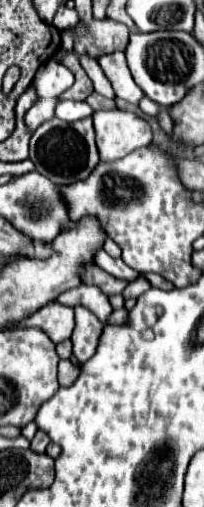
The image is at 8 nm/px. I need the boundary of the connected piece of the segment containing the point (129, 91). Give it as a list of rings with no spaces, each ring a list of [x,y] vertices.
[[[124,52],[106,54],[98,60],[98,64],[102,66],[106,78],[110,80],[110,84],[116,92],[116,98],[126,100],[132,106],[138,106],[138,102],[144,98],[144,94],[142,94],[142,90],[138,88],[138,84],[134,82],[134,78],[130,74],[126,54]]]

